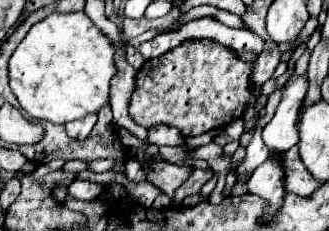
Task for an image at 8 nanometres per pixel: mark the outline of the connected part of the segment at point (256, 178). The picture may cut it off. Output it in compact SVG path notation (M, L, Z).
M275 159L265 161L255 169L255 173L247 181L249 193L255 193L263 197L269 203L269 213L275 213L283 201L285 189L283 189L283 169Z

